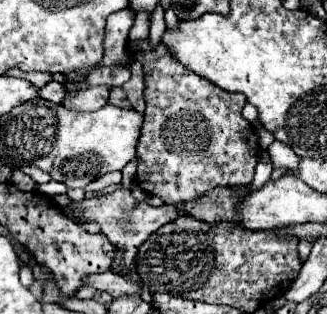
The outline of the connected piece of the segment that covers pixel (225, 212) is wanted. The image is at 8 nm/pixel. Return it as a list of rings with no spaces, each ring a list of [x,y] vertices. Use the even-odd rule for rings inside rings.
[[[218,187],[218,191],[210,191],[204,197],[190,201],[190,203],[182,203],[188,215],[194,215],[210,225],[218,225],[222,223],[222,219],[228,219],[230,223],[238,223],[234,221],[236,211],[234,205],[242,199],[242,195],[234,195],[232,187]]]

